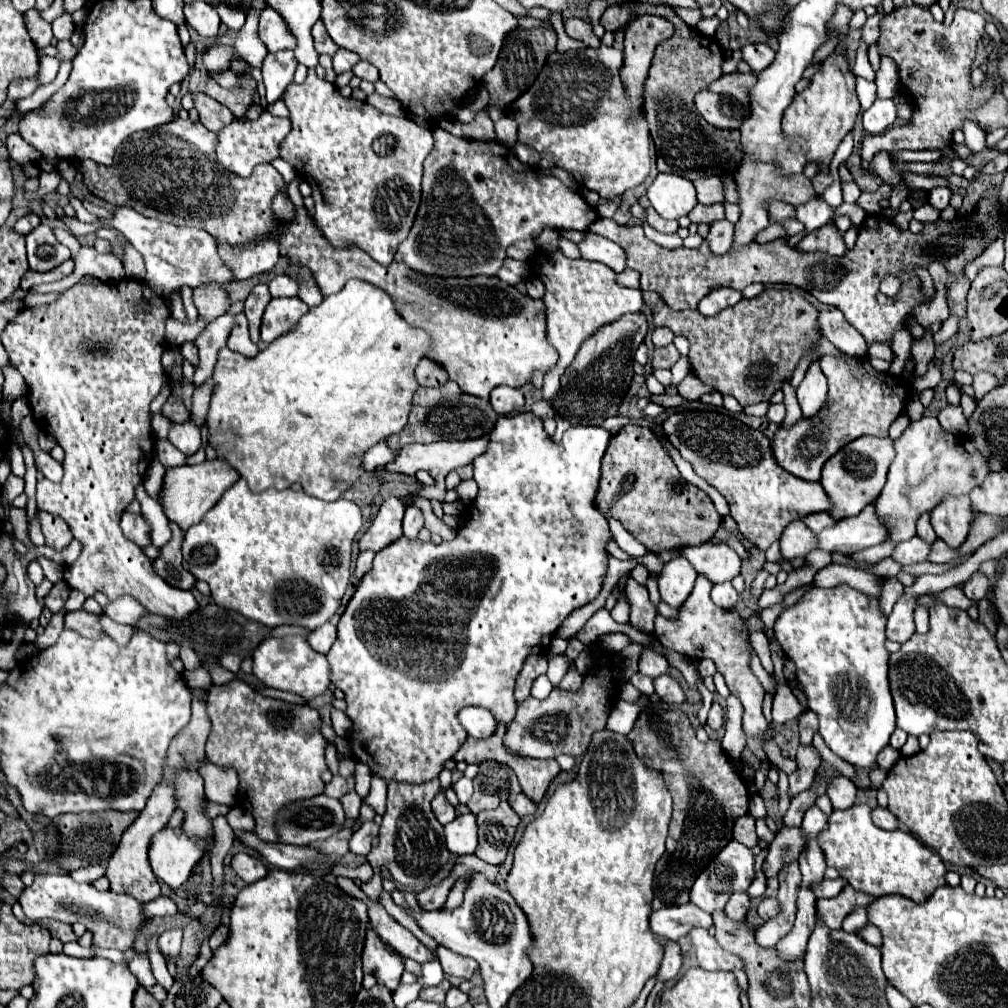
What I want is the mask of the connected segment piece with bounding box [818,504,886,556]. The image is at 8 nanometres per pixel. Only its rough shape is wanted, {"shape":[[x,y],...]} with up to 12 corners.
{"shape":[[874,506],[818,534],[818,550],[850,556],[882,544]]}

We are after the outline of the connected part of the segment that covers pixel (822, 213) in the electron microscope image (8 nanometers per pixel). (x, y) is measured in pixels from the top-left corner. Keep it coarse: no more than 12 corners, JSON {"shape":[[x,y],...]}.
{"shape":[[822,196],[794,206],[808,232],[828,224],[836,212]]}

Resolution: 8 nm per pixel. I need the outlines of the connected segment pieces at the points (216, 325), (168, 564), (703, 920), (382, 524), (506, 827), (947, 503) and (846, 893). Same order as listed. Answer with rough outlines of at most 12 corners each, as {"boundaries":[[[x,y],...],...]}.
{"boundaries":[[[226,314],[206,326],[196,338],[200,364],[194,386],[212,376],[218,350],[234,324],[236,314]],[[170,522],[172,538],[152,560],[170,586],[190,590],[196,578],[182,566],[184,532]],[[690,902],[652,912],[650,928],[674,942],[712,916]],[[388,498],[358,540],[382,550],[402,536],[402,498]],[[508,802],[482,810],[476,856],[502,864],[520,816]],[[946,496],[932,510],[932,528],[948,546],[966,540],[968,496]],[[846,884],[836,898],[818,900],[818,914],[830,928],[858,906],[868,908],[874,896]]]}

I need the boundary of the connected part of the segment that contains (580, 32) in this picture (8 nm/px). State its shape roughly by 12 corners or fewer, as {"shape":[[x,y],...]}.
{"shape":[[582,18],[566,22],[566,34],[592,48],[600,40],[592,32],[592,24]]}

